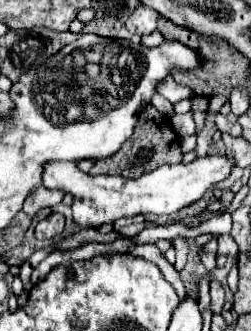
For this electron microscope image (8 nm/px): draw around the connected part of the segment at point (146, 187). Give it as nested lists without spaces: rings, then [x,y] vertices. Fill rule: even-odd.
[[[208,155],[202,159],[194,159],[188,165],[162,165],[156,171],[150,171],[138,179],[126,179],[122,175],[88,175],[82,173],[76,163],[56,161],[44,167],[44,187],[58,189],[72,195],[72,217],[82,229],[98,229],[104,223],[114,223],[122,217],[136,215],[172,215],[182,207],[202,199],[202,195],[226,179],[232,169],[232,159],[226,155]]]

